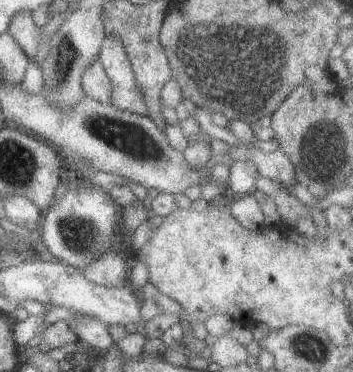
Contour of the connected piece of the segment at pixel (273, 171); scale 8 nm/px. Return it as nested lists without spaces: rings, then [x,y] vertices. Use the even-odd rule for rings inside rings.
[[[229,146],[225,154],[233,161],[249,161],[252,166],[257,167],[260,175],[268,180],[276,181],[284,187],[292,187],[296,184],[294,180],[294,166],[290,158],[279,148],[266,152],[262,149],[242,148],[242,146]]]

